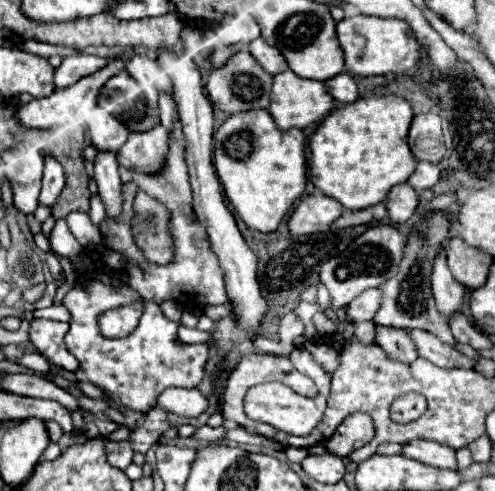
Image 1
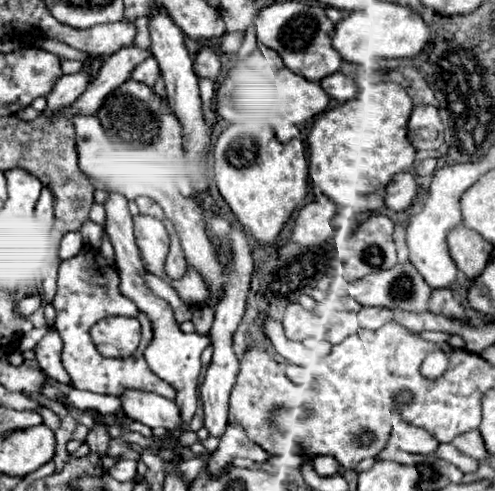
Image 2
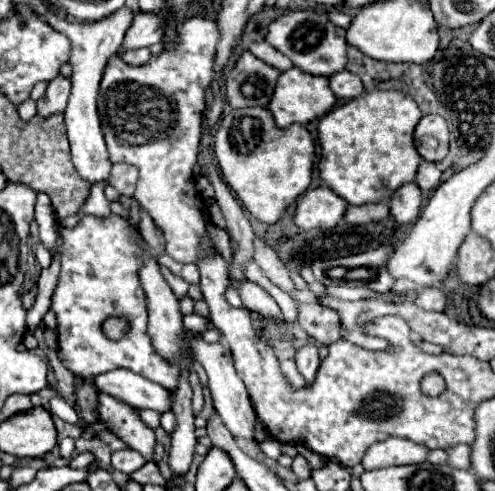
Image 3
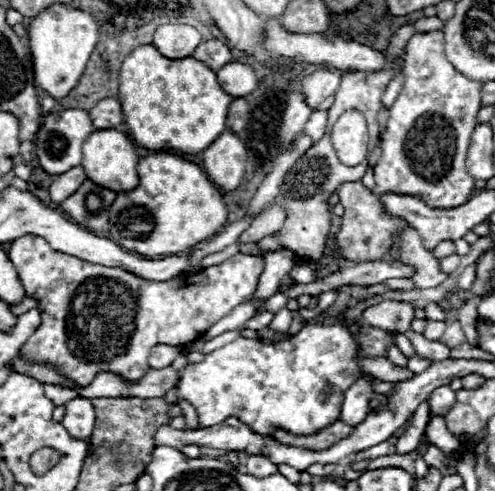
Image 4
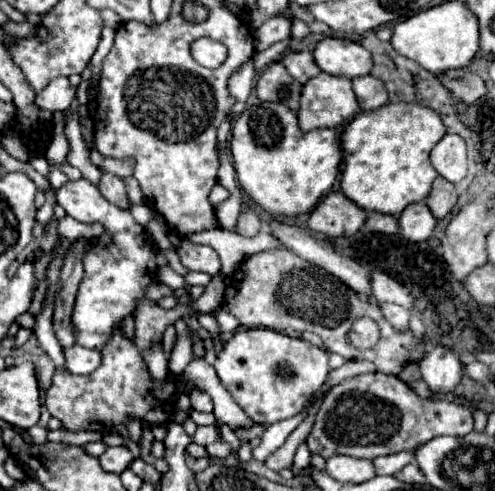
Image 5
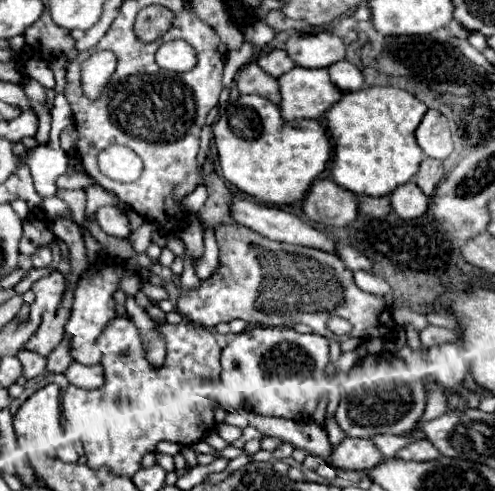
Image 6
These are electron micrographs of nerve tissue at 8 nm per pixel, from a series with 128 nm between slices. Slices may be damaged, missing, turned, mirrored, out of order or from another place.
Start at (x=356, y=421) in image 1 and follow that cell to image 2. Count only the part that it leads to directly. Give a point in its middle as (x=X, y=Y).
(x=327, y=467)

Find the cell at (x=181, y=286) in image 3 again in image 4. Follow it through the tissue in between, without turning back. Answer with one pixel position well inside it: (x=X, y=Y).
(x=260, y=322)

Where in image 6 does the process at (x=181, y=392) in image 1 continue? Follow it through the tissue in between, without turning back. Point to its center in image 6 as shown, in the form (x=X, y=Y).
(x=91, y=377)

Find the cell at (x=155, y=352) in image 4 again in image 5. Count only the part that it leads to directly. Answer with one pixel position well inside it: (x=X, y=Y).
(x=124, y=169)

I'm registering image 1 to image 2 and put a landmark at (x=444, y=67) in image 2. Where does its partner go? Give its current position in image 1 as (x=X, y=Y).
(x=449, y=75)

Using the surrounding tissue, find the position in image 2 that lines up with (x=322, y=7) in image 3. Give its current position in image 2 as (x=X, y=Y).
(x=319, y=5)

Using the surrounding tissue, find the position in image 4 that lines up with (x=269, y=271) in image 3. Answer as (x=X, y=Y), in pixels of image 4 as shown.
(x=277, y=229)

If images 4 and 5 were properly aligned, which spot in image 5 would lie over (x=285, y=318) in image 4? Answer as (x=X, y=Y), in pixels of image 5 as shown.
(x=178, y=288)

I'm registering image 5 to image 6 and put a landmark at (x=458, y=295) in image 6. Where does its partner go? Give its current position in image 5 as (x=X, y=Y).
(x=460, y=321)

